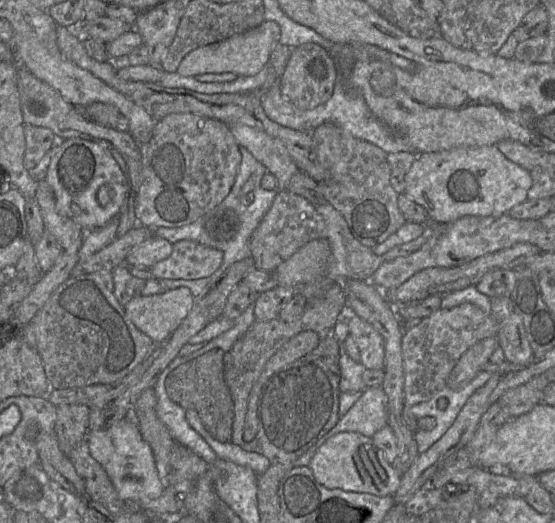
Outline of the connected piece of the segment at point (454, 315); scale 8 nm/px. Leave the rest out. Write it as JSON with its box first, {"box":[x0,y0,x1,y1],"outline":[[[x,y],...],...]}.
{"box":[402,303,497,408],"outline":[[[472,303],[438,309],[403,333],[402,355],[405,375],[404,405],[410,408],[430,400],[447,386],[448,377],[461,356],[479,341],[496,336],[497,321]]]}

